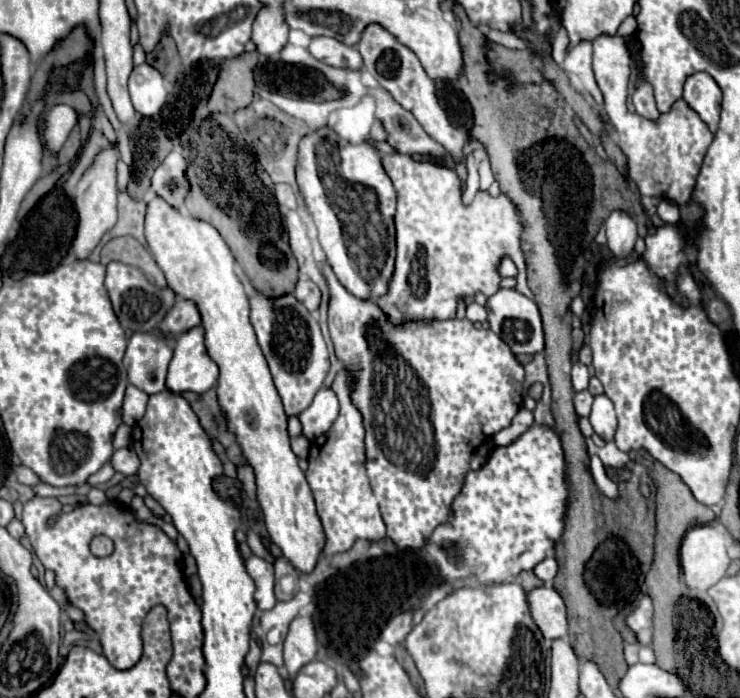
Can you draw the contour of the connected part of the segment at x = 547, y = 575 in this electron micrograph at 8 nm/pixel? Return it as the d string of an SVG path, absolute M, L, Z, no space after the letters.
M548 555L544 561L540 561L540 563L534 567L534 573L536 573L536 577L542 579L544 583L552 583L552 579L554 579L554 575L556 575L556 569L558 569L556 559L554 559L552 555Z

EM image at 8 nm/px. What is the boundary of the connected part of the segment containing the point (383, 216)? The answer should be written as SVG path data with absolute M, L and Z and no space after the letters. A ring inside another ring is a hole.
M322 127L300 139L296 165L296 181L300 187L300 195L314 219L314 225L318 229L318 241L334 275L354 297L374 303L384 293L388 293L388 281L392 281L392 269L396 261L396 189L388 173L384 173L380 157L382 153L374 147L372 141L352 145L330 127Z

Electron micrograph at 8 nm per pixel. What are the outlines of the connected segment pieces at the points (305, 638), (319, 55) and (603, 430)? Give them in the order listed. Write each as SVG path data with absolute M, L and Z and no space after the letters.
M296 617L284 641L284 665L288 669L290 679L294 679L302 665L314 661L316 645L318 643L312 617Z
M312 37L308 51L314 59L332 65L332 67L348 67L348 69L360 69L362 57L356 49L336 41L334 37Z
M606 395L594 397L592 413L590 413L588 419L590 419L594 431L596 431L604 441L612 441L612 439L614 439L614 431L616 431L616 413L614 413L612 401L610 401Z

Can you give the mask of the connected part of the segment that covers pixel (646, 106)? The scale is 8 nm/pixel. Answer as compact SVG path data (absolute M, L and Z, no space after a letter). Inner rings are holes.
M642 83L634 95L632 95L632 103L636 107L636 113L642 115L644 119L652 119L656 121L656 117L660 117L660 111L656 109L656 101L652 95L652 87L648 83Z

